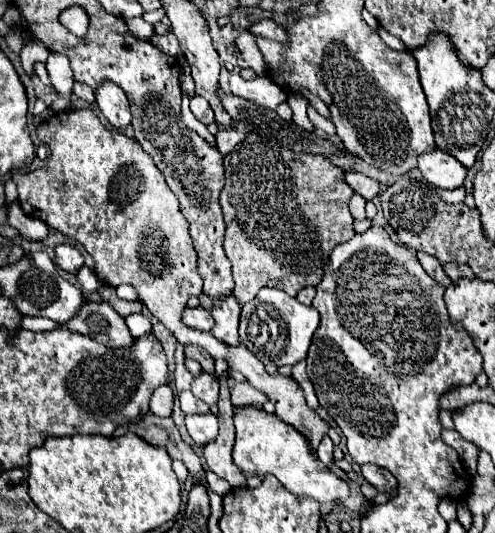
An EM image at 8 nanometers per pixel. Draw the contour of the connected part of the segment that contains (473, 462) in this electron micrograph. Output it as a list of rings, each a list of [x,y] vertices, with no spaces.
[[[443,429],[441,437],[443,437],[443,441],[445,441],[447,445],[451,445],[451,447],[459,453],[459,457],[461,457],[461,461],[463,461],[463,465],[465,465],[467,469],[475,469],[475,467],[477,467],[479,447],[477,447],[475,443],[463,439],[455,429],[451,429],[451,431]]]

